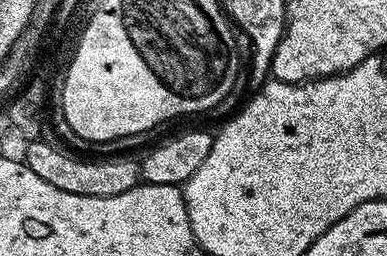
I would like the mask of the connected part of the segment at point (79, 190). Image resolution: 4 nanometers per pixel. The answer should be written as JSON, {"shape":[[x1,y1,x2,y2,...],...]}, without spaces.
{"shape":[[38,139,30,141,27,147,25,165,39,175,39,179,44,179,46,183,51,183,51,187,59,187,59,191,71,191,71,195,95,195,96,197,110,197,111,195,123,195,123,191,131,191,139,183,139,165,136,160,129,157,113,157,110,161,84,161,81,157,72,157,69,153,64,153,57,145,52,145,52,140]]}

